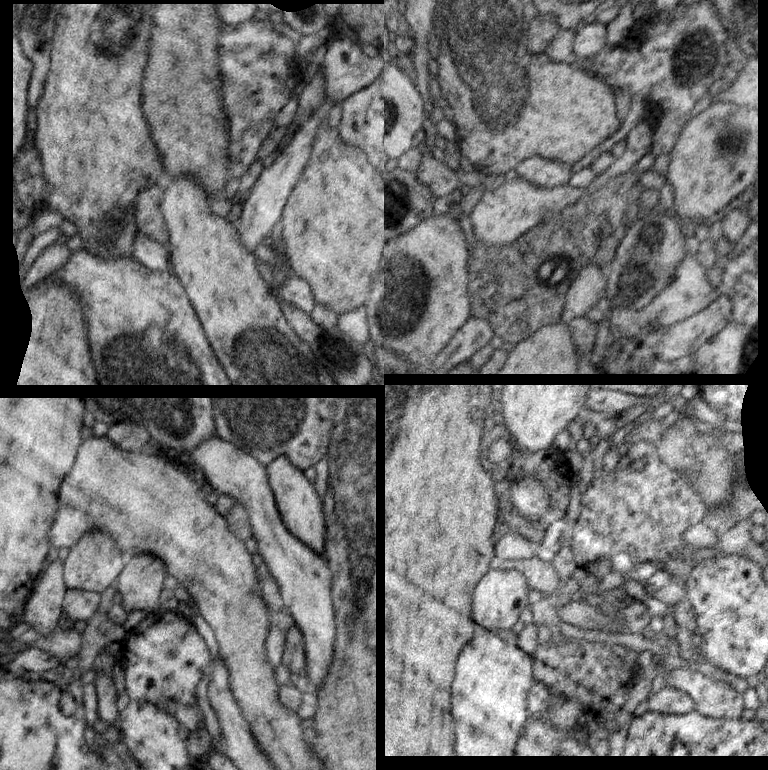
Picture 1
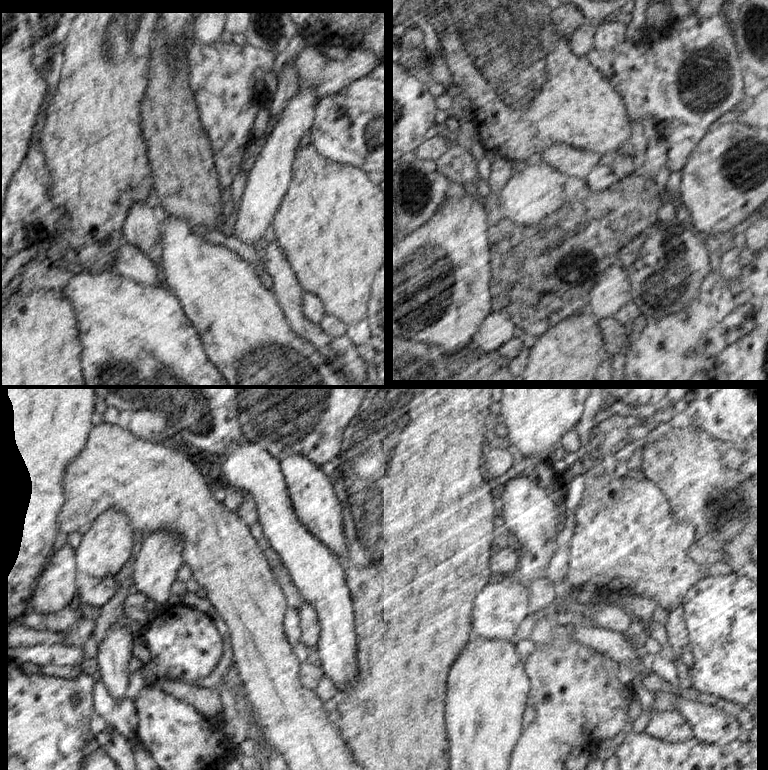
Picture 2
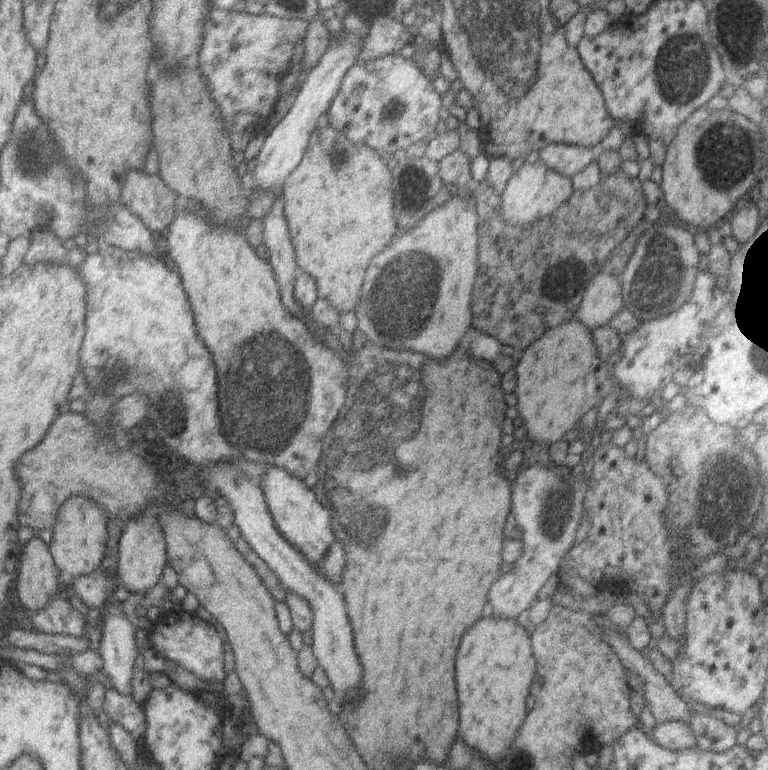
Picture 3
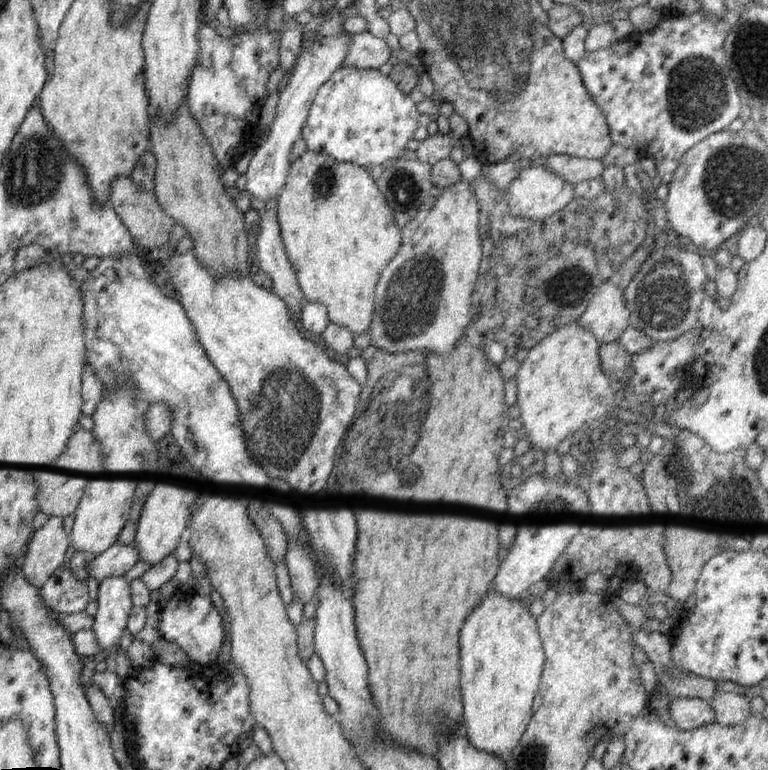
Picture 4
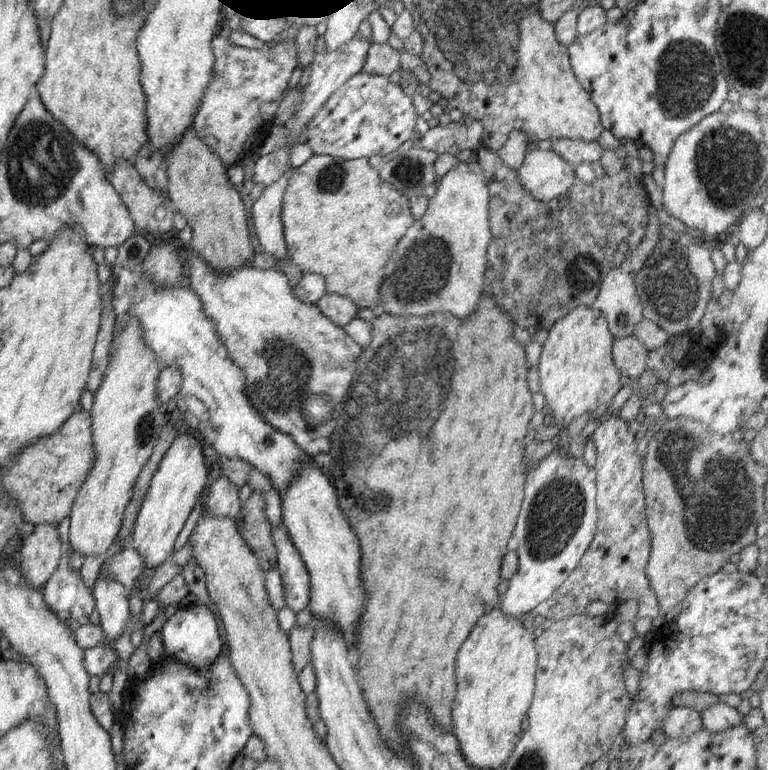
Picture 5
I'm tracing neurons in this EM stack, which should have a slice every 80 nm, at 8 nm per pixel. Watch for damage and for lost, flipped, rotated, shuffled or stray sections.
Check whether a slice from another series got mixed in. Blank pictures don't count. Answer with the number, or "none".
none

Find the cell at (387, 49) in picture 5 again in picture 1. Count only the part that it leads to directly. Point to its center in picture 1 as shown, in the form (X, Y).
(346, 67)

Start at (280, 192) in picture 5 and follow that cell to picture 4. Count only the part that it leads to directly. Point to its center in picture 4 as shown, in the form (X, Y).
(273, 260)

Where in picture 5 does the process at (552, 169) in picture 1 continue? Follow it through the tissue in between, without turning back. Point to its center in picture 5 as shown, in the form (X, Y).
(573, 151)

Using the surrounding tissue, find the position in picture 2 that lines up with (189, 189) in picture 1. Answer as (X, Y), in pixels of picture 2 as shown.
(181, 210)

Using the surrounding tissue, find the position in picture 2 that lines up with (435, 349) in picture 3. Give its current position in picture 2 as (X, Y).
(451, 331)

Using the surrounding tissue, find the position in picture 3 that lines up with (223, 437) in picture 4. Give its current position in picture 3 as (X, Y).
(206, 416)

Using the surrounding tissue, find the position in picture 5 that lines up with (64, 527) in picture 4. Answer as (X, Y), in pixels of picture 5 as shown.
(59, 536)

